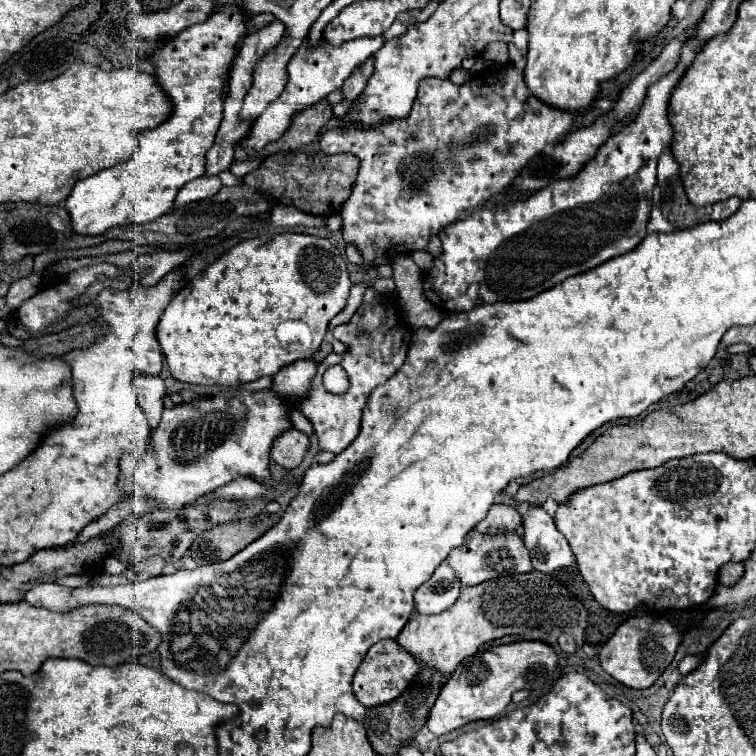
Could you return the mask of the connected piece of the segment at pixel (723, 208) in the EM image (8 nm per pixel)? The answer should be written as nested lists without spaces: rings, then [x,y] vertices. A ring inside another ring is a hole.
[[[728,198],[728,200],[724,200],[724,202],[716,202],[716,204],[712,206],[712,220],[720,222],[720,220],[730,218],[730,216],[738,210],[740,202],[742,202],[740,198]]]

